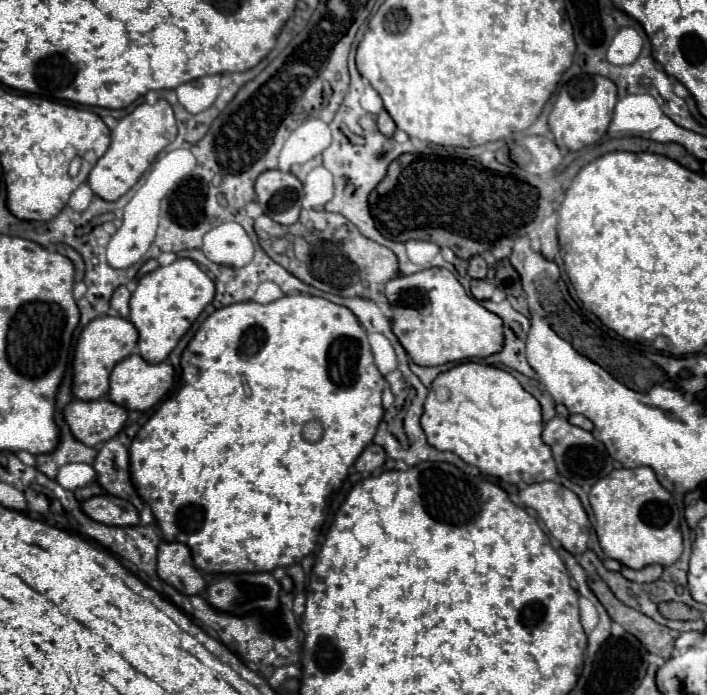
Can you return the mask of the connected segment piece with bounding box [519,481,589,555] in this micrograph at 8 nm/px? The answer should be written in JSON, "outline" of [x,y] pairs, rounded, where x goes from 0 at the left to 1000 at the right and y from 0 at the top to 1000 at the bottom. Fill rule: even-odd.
{"outline":[[[771,692],[771,695],[754,695],[754,698],[745,698],[737,709],[734,709],[734,718],[743,729],[751,729],[760,735],[762,747],[771,753],[771,758],[777,761],[777,767],[796,784],[796,790],[802,790],[805,796],[810,799],[822,799],[827,790],[830,790],[830,776],[833,776],[833,747],[830,747],[830,738],[819,721],[819,715],[785,695],[785,692]]]}

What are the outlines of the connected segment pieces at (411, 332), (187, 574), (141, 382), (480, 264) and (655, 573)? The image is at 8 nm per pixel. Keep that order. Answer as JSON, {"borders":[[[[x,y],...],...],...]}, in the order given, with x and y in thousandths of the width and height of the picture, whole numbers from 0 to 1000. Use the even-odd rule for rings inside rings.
{"borders":[[[[627,384],[559,399],[545,410],[545,424],[556,447],[556,479],[590,525],[694,514],[711,502],[711,459],[663,427],[646,399]]],[[[228,778],[225,801],[222,801],[222,824],[225,830],[245,842],[250,850],[262,856],[279,856],[290,847],[290,833],[276,819],[270,807],[270,793],[259,781],[236,781]]],[[[182,511],[165,528],[157,534],[157,560],[154,560],[154,574],[177,588],[188,591],[208,591],[214,588],[222,577],[231,574],[231,568],[242,560],[248,542],[248,531],[242,522],[208,522],[199,511]]],[[[669,367],[669,370],[663,373],[663,387],[661,387],[661,393],[663,393],[669,401],[683,401],[683,399],[689,396],[689,378],[686,378],[686,373],[683,373],[680,367]]],[[[915,813],[909,816],[907,822],[895,822],[890,816],[878,816],[878,827],[890,836],[904,836],[904,839],[918,839],[918,836],[929,836],[938,824],[938,816],[935,813]]]]}

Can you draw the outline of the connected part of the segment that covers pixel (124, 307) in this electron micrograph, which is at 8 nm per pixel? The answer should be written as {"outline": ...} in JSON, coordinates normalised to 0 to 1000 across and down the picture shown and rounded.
{"outline":[[[168,413],[160,427],[157,427],[157,442],[171,453],[171,456],[182,456],[182,416],[180,413]]]}

